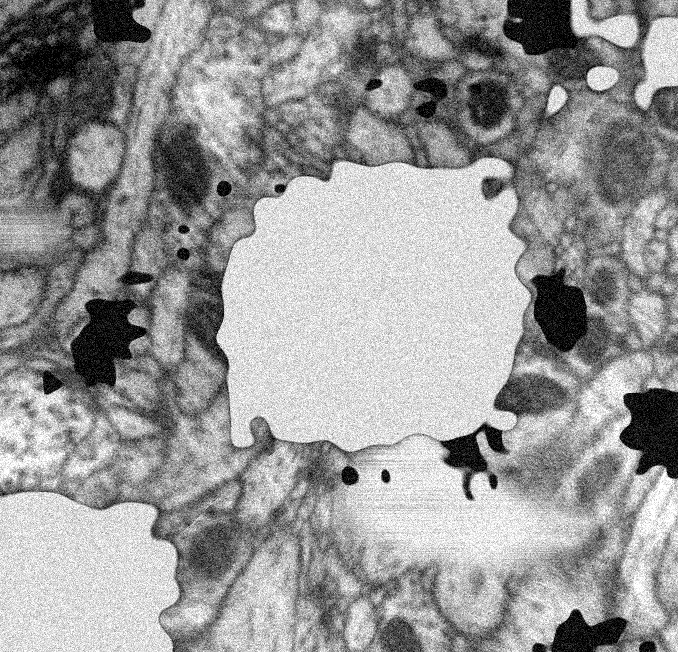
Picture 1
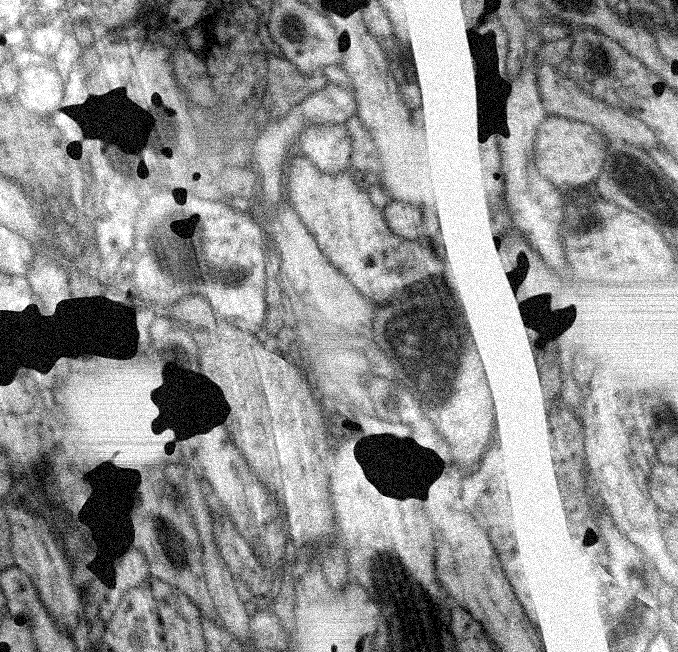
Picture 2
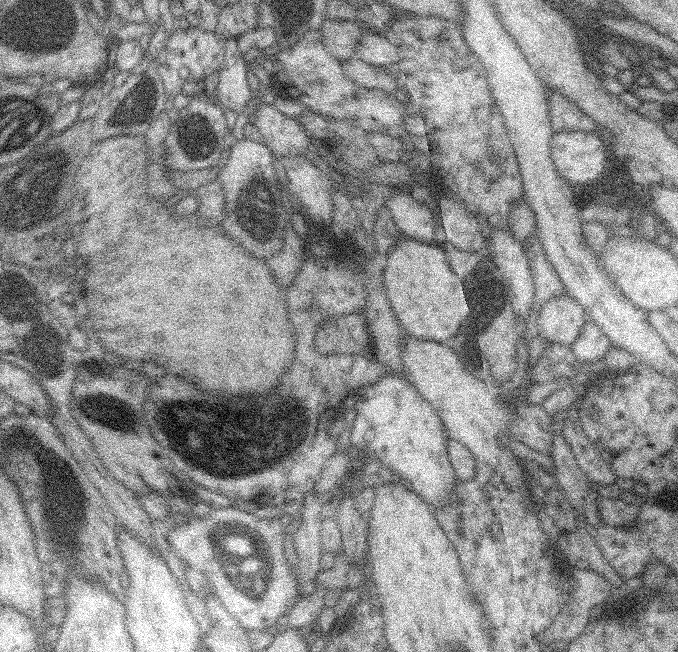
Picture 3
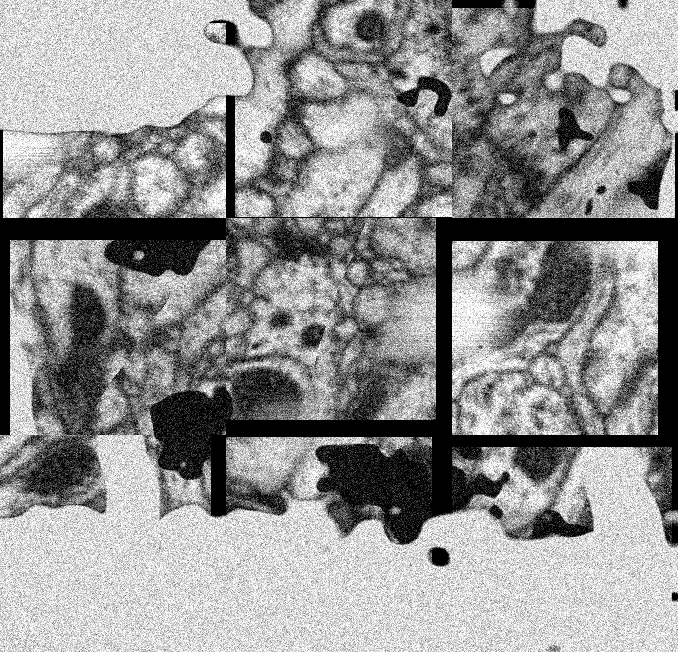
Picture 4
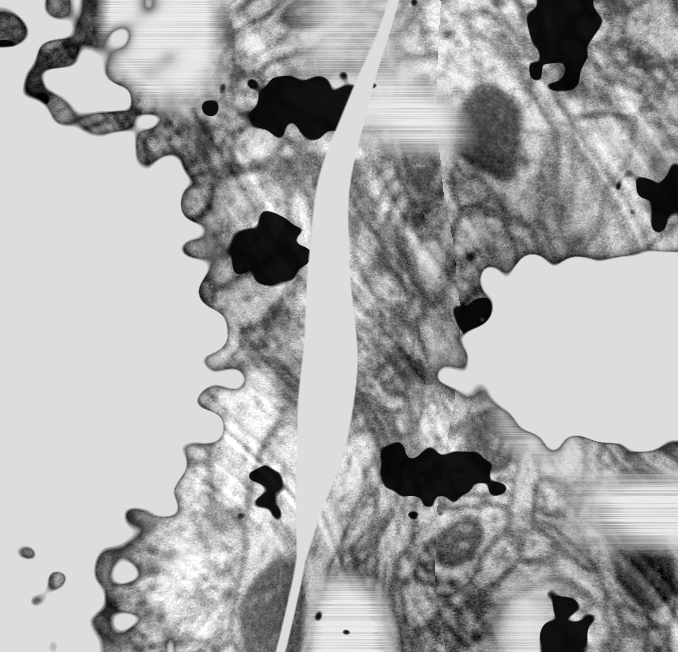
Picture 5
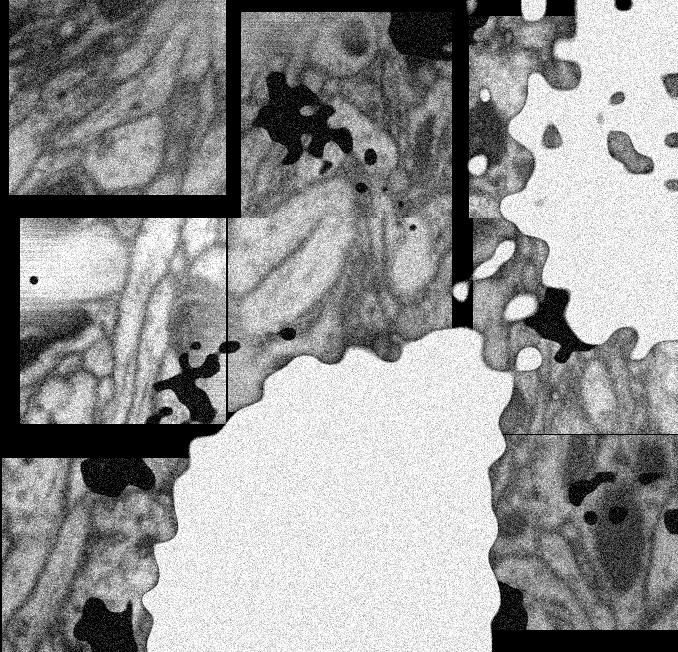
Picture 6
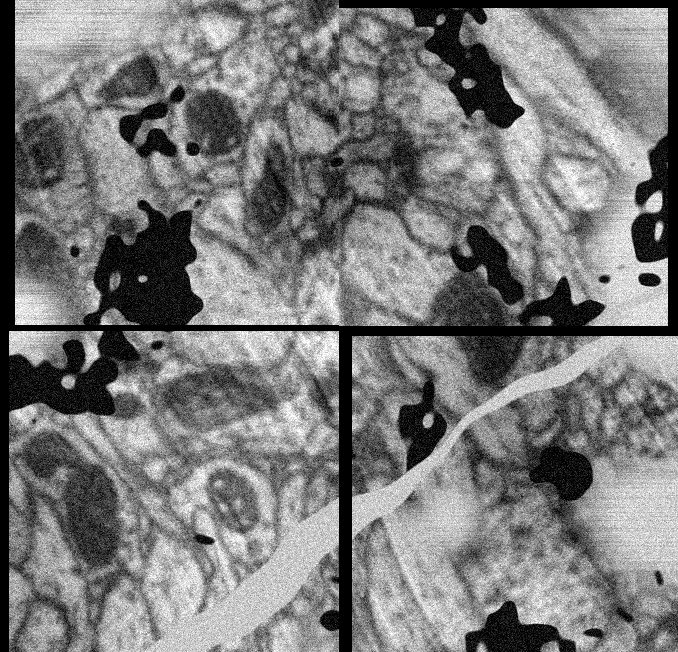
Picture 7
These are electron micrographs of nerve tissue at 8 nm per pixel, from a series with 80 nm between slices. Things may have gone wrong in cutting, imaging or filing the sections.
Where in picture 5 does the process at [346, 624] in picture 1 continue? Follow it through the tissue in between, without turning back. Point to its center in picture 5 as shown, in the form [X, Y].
[420, 600]

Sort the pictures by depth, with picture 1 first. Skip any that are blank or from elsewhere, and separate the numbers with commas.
1, 3, 7, 5, 6, 2, 4

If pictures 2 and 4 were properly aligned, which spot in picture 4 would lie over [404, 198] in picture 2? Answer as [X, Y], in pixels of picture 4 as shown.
[253, 183]

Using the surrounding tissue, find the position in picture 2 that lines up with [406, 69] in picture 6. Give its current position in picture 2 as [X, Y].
[230, 54]

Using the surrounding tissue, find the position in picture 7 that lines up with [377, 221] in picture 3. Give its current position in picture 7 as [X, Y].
[341, 202]

